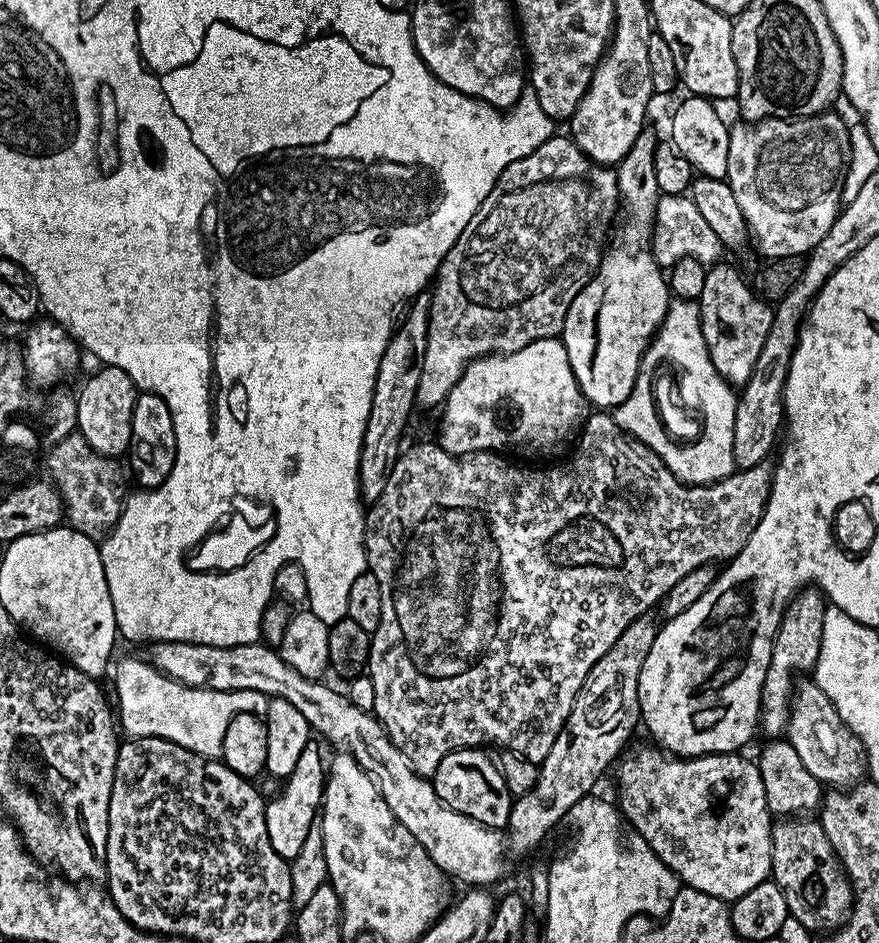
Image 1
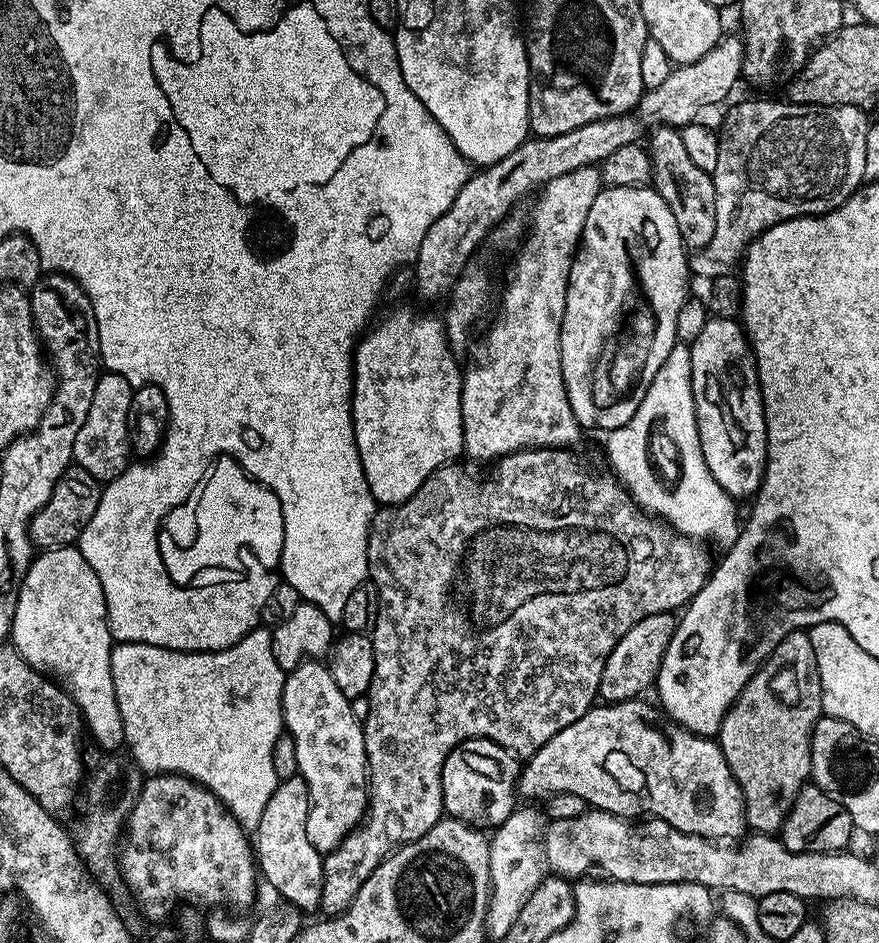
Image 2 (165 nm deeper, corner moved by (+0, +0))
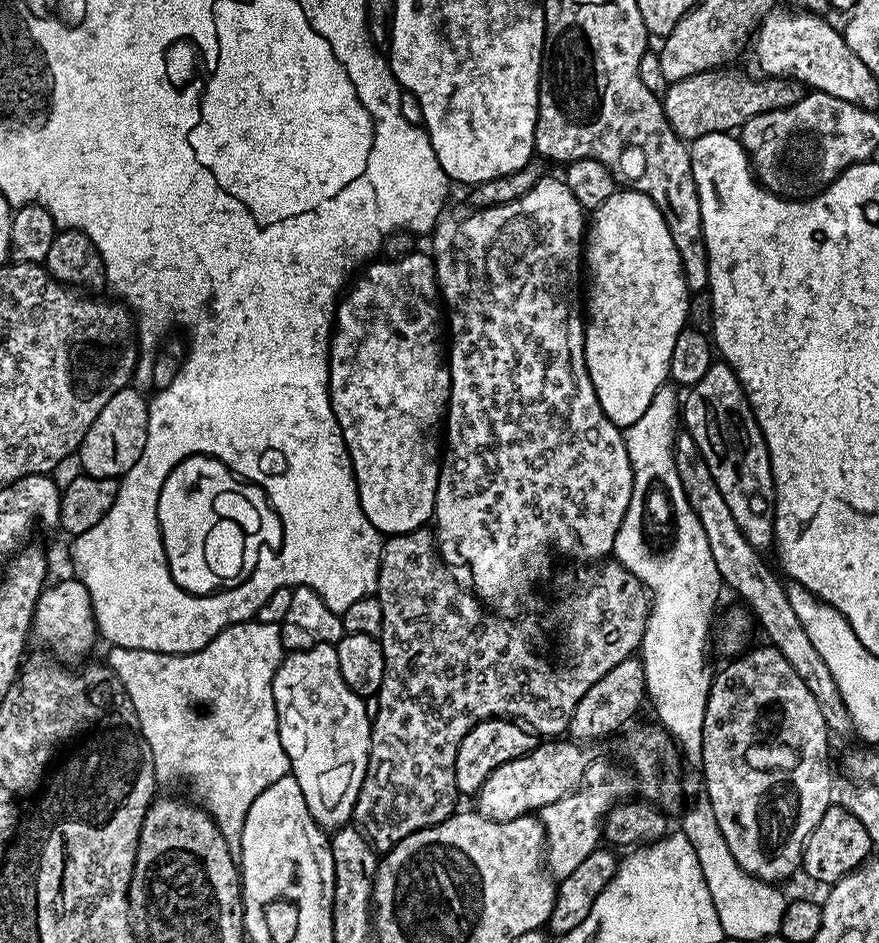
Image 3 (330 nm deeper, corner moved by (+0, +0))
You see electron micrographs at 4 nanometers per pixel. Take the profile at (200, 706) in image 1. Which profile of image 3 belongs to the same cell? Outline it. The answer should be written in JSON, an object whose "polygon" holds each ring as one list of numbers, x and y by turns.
{"polygon":[[254,618,244,620,241,624,232,624,228,628,223,628,202,650,187,652,181,656,155,652,154,650,134,650,133,648,115,646,109,647,107,650,109,651,108,657,106,657,108,667,122,682,122,686,126,686,126,694,130,694,130,702,134,702,134,714,138,714,140,729,152,751,157,781,164,785,172,784,175,780,185,780,192,787,193,794,197,796,193,797,199,801,204,811,218,826,224,841,230,846,239,845,242,826,246,822,246,814,250,814,250,806,254,806,254,798,258,798,258,794,262,794,262,790,266,790,266,786,274,786,274,782,285,779,290,772,288,755,286,750,282,750,282,738,278,734,278,714,274,706,274,690,272,689,274,674,278,670,280,661,286,655,280,637,280,626,278,624,263,624]]}

